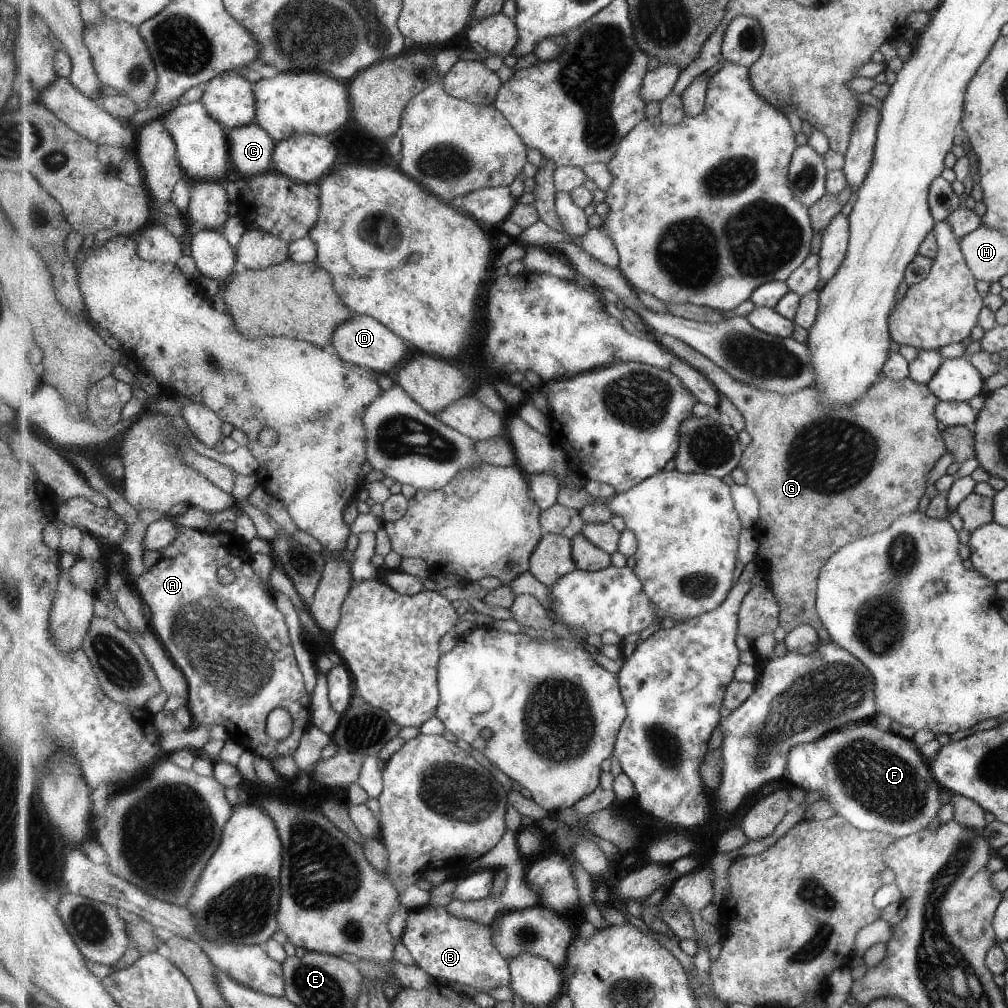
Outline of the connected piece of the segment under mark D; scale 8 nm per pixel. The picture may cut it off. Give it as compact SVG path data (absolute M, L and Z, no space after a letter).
M353 314L350 319L342 322L335 329L331 344L336 348L339 356L347 362L367 367L378 374L391 374L393 368L405 364L407 360L407 346L395 331L388 329L380 320L372 316Z

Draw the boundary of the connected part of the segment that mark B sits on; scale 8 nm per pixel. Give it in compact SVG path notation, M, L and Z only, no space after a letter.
M425 905L410 912L401 942L410 948L416 964L426 970L434 982L456 982L481 989L509 987L512 981L510 961L495 944L493 932L489 925L451 914L447 907Z

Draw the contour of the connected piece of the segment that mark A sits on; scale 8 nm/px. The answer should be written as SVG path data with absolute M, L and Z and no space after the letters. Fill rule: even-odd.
M180 526L178 528L177 538L174 538L174 541L161 551L161 557L156 563L151 565L149 569L144 571L135 580L135 586L140 592L141 599L143 599L150 608L151 616L149 626L151 631L155 634L167 655L171 658L175 666L181 670L183 676L185 676L187 680L189 688L188 708L192 720L197 722L199 726L203 724L218 724L224 726L231 740L243 744L245 748L249 748L249 750L253 750L255 754L267 758L269 762L273 762L282 755L291 756L292 753L299 748L303 735L306 733L310 724L313 723L312 698L310 692L307 692L305 676L303 676L303 672L301 672L301 668L299 668L299 662L297 662L297 658L295 658L295 648L293 648L291 638L289 638L289 626L287 626L287 622L285 622L285 614L279 610L279 606L277 606L277 602L275 602L275 596L273 596L269 584L268 587L263 586L263 582L261 582L259 576L255 574L255 570L253 570L253 566L251 566L251 554L247 550L246 543L247 542L236 532L225 532L223 530L217 532L200 531L187 526ZM221 566L228 567L235 575L235 580L229 585L223 584L223 582L219 580L217 570L219 570ZM276 711L289 712L294 718L293 730L291 734L283 740L271 738L267 732L268 716Z

